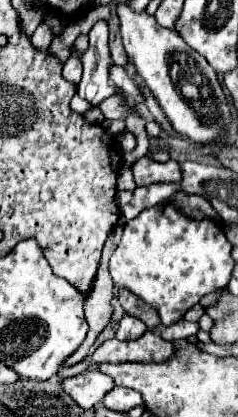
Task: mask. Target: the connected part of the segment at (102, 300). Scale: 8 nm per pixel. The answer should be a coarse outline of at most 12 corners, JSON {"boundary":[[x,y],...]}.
{"boundary":[[123,224],[105,242],[93,290],[85,300],[89,332],[65,366],[81,362],[99,332],[109,324],[113,280],[107,270]]}

